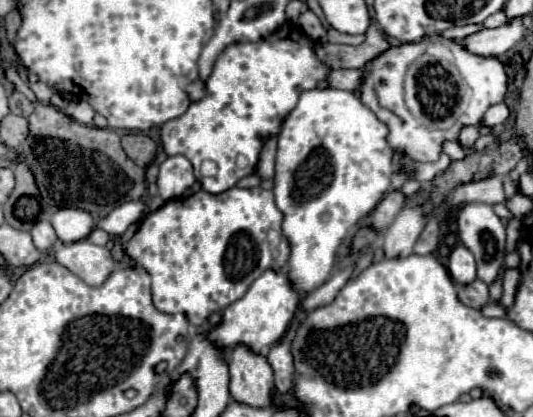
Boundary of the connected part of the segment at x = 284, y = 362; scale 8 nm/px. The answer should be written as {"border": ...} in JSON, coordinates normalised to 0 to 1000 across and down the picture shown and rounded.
{"border":[[[552,784],[537,794],[537,813],[525,827],[514,827],[503,847],[503,871],[514,885],[514,923],[522,942],[540,942],[548,928],[548,851],[544,851],[544,818],[552,813]]]}

